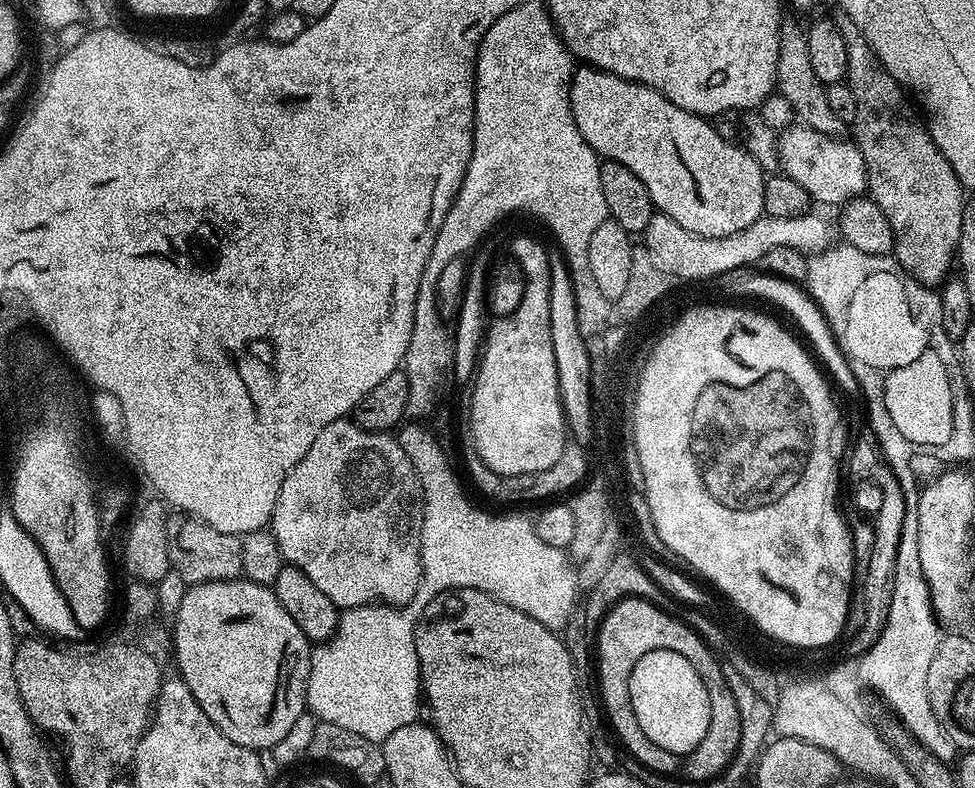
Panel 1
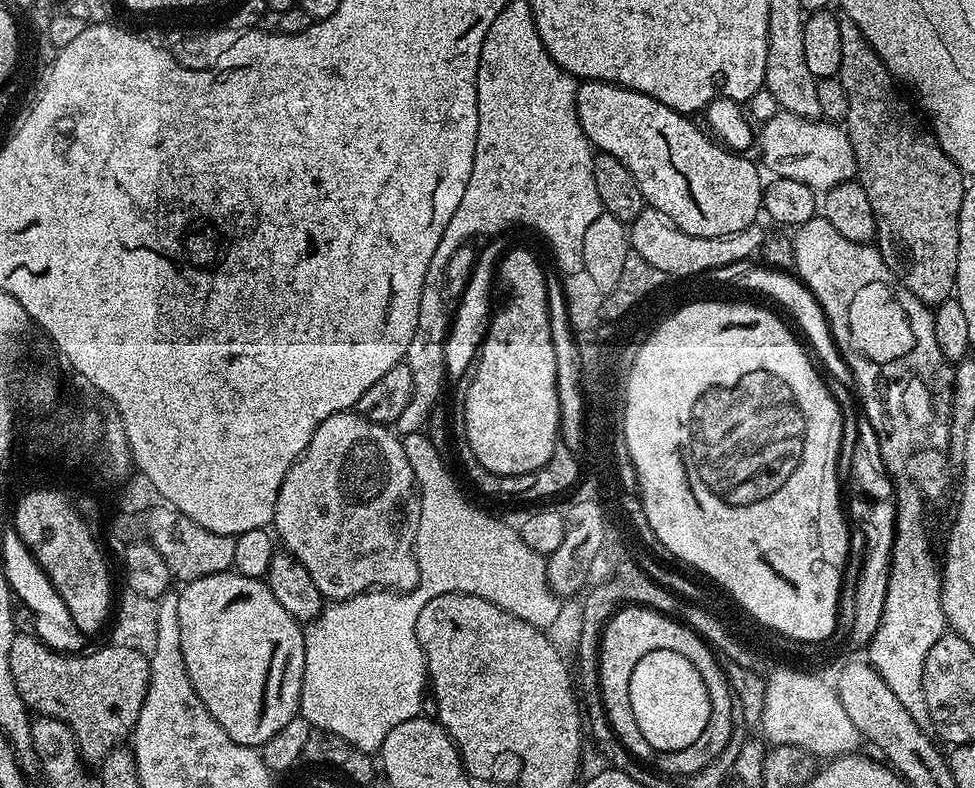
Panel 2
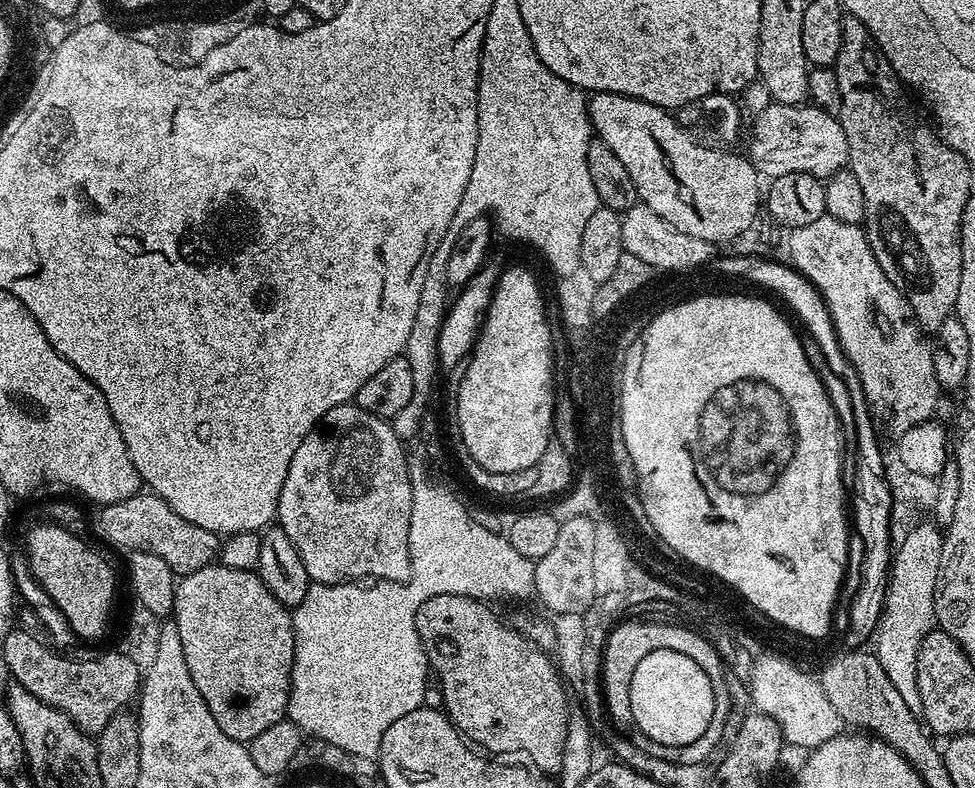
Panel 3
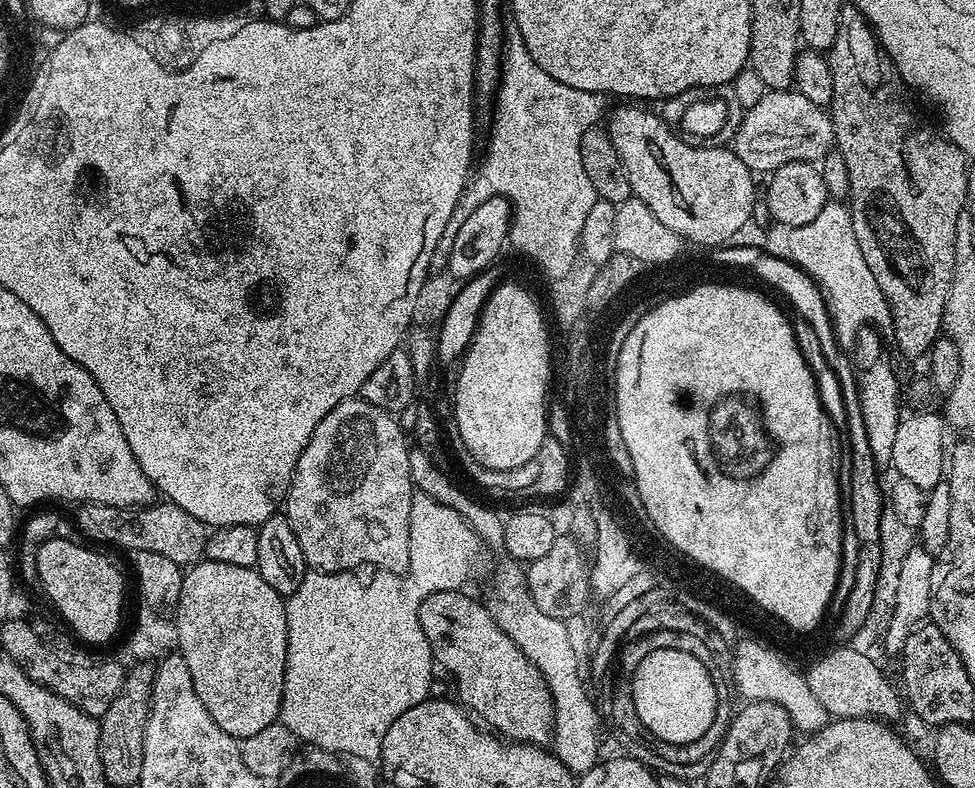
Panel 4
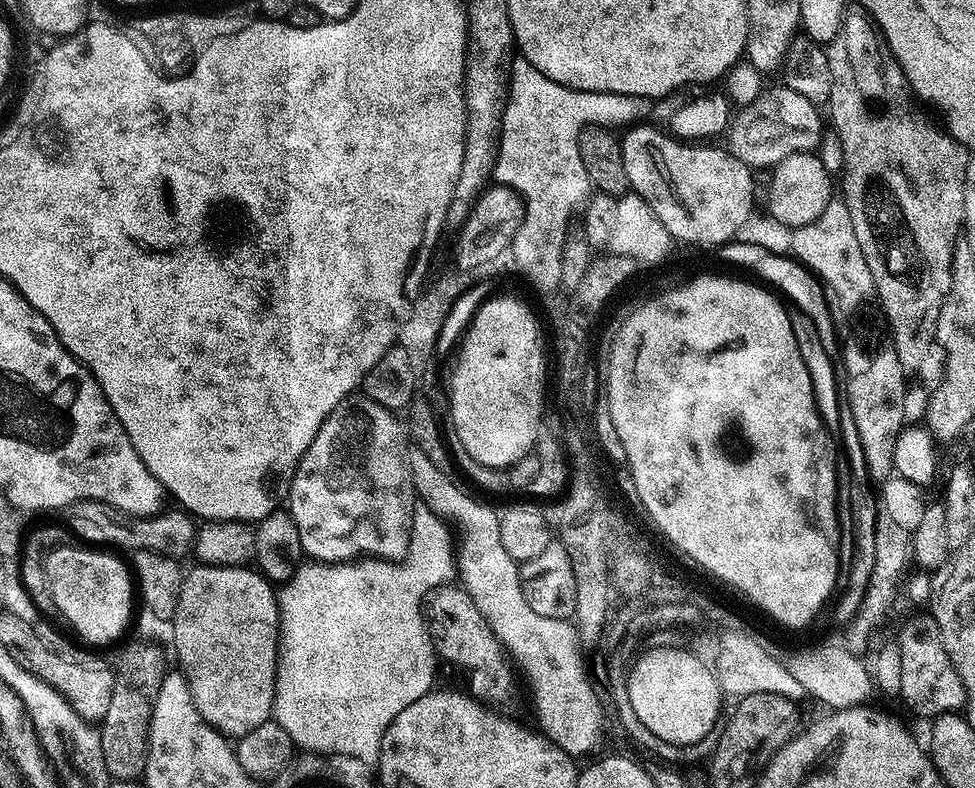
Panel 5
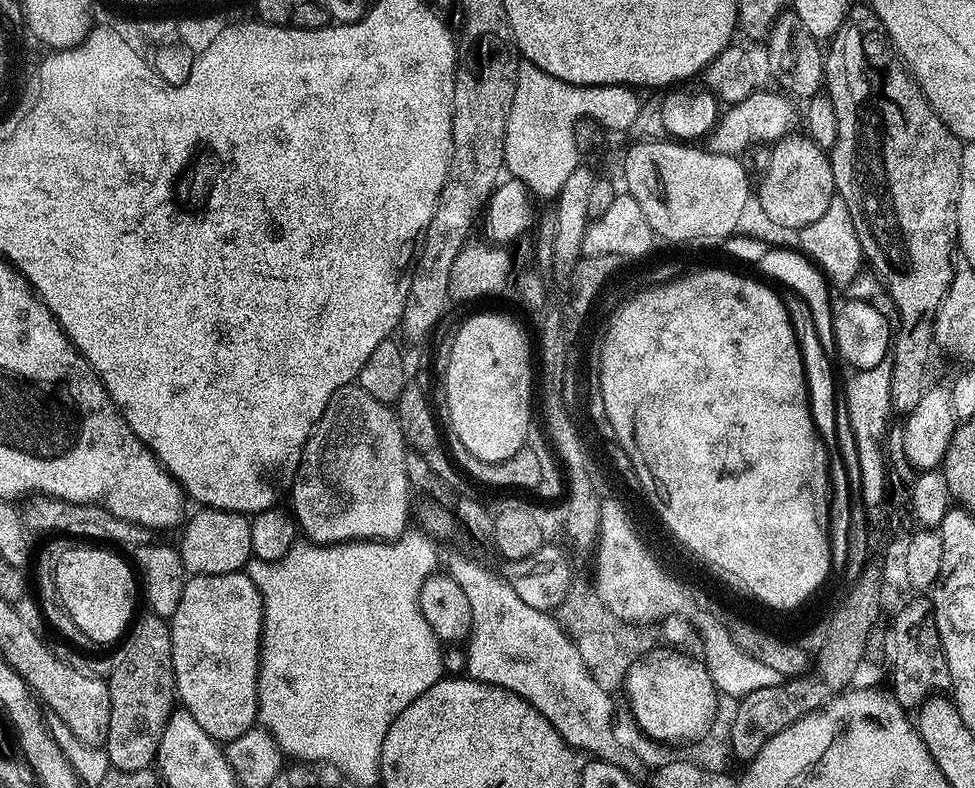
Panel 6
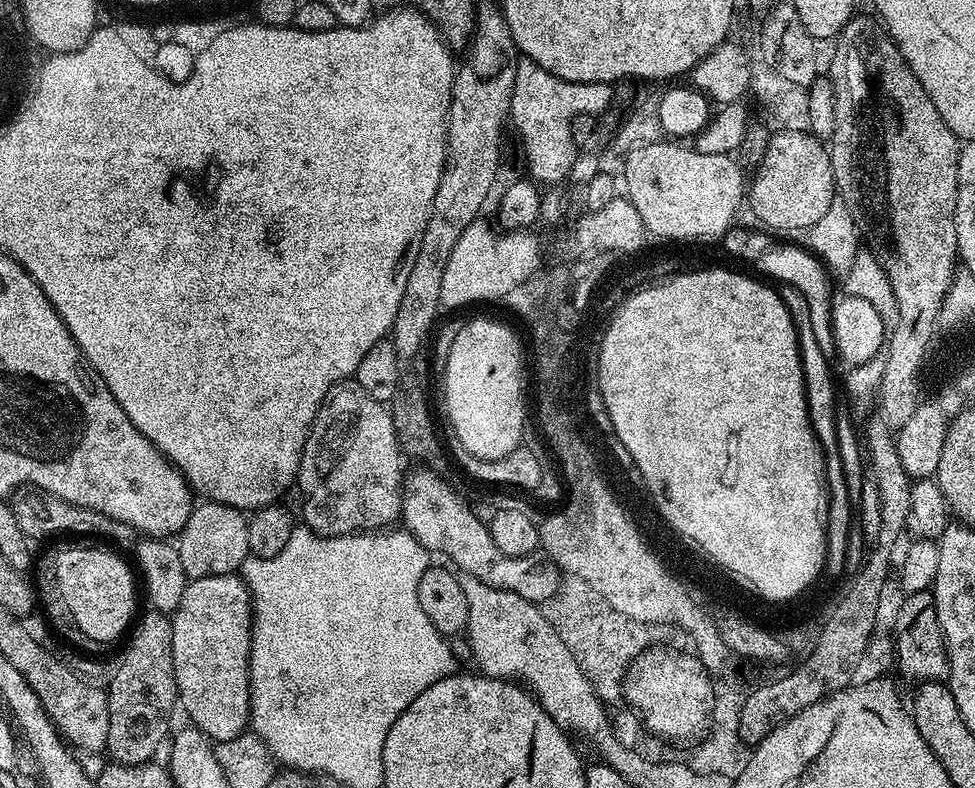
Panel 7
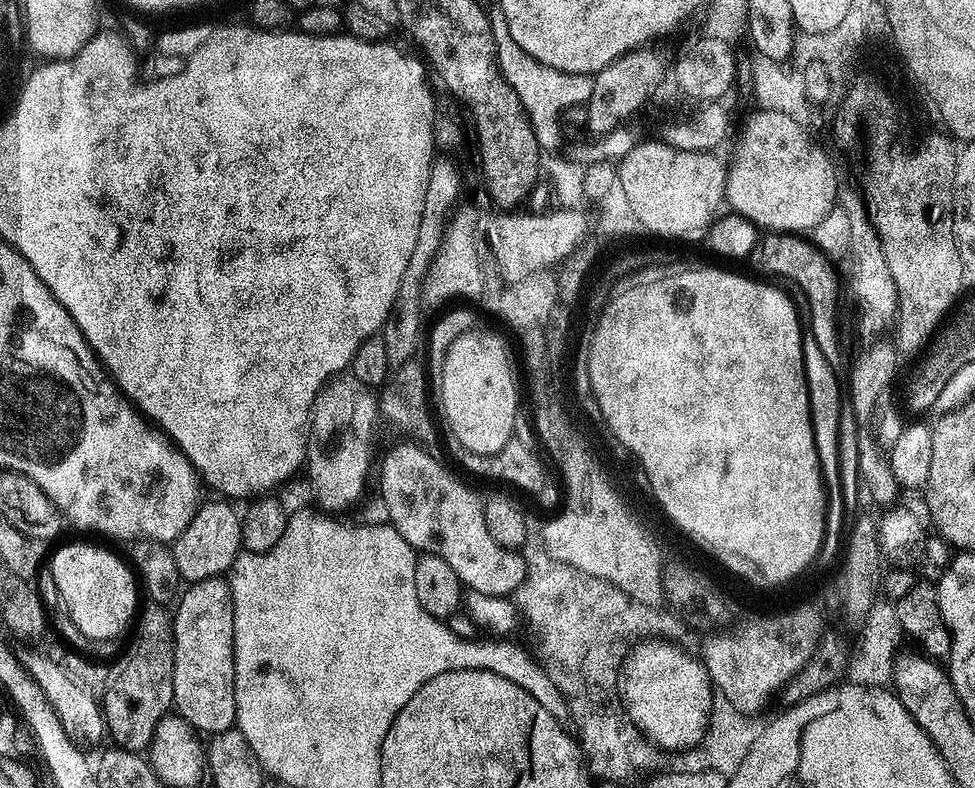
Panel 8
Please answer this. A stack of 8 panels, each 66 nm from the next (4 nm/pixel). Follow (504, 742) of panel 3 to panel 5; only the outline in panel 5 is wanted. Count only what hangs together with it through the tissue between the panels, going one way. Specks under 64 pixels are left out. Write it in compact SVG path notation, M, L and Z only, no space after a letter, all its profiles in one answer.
M449 582L433 588L426 597L426 623L437 657L472 672L471 695L484 702L496 702L492 700L507 694L512 676L508 673L510 664L506 653L490 630L486 618L482 618L478 606L474 606L474 598L470 598L463 586Z

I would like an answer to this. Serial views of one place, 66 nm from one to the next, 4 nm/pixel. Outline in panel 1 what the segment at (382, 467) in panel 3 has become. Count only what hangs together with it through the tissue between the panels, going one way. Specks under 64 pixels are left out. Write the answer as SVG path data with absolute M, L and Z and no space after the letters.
M345 418L330 422L326 430L314 438L310 450L306 450L302 462L286 474L286 482L282 482L282 490L278 490L278 502L274 502L274 514L270 521L270 531L278 542L278 550L284 555L285 561L302 570L330 602L334 602L337 609L361 608L363 604L387 604L399 606L408 604L420 588L420 575L422 574L422 558L420 557L420 535L422 534L422 518L424 517L424 491L416 473L416 467L406 458L406 450L402 450L399 439L395 435L383 432L371 432L357 426L355 419Z

